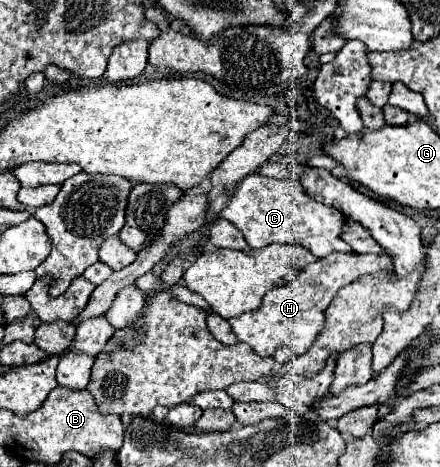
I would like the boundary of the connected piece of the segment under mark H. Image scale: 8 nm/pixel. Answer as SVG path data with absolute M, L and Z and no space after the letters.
M332 253L308 265L296 279L284 283L282 287L270 289L264 295L260 309L232 317L228 319L228 323L232 325L232 331L236 333L236 337L248 343L260 357L272 357L278 347L290 347L294 355L300 355L316 341L320 327L324 327L324 311L330 305L336 291L342 285L356 281L360 275L376 273L376 271L392 271L390 255Z

